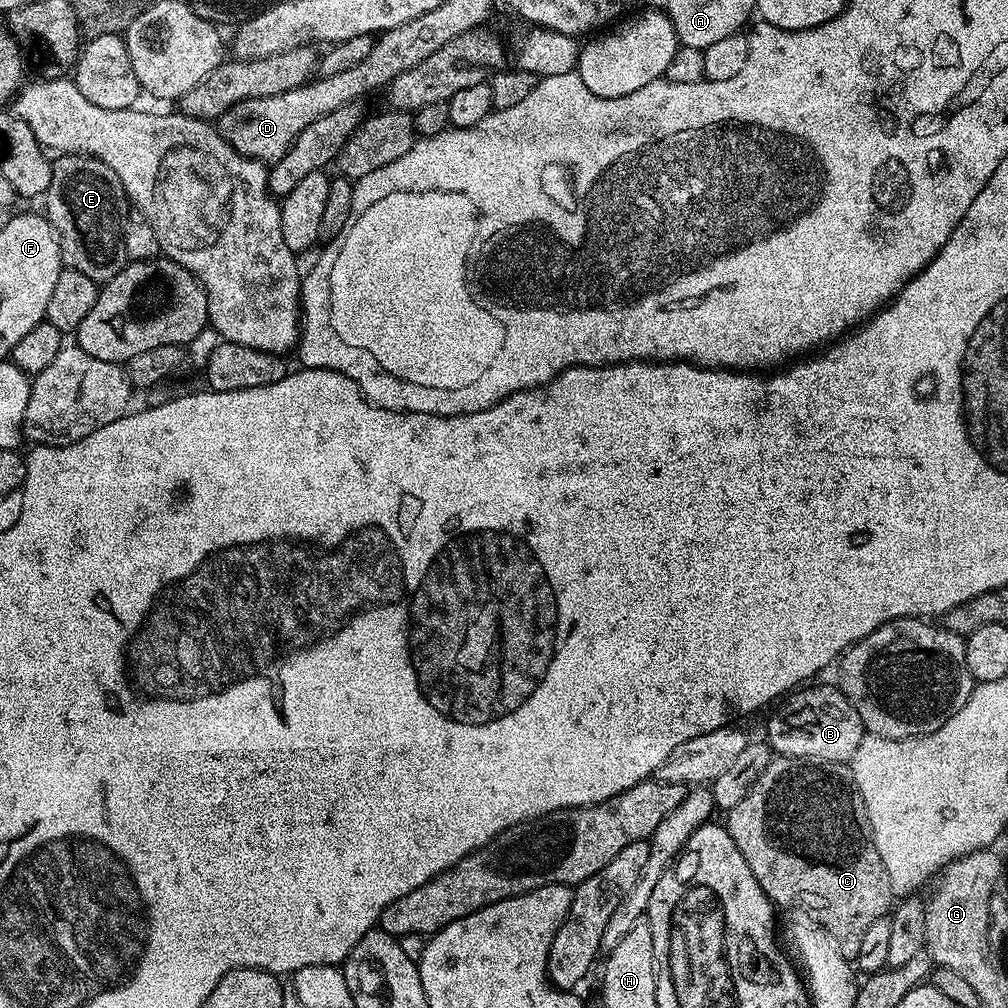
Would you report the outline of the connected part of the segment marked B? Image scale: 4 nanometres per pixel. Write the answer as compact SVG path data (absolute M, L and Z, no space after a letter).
M828 684L808 687L812 686L793 691L769 718L766 743L773 753L805 762L840 764L851 761L854 750L858 750L866 735L858 710L844 697L839 687L832 685L831 688Z

